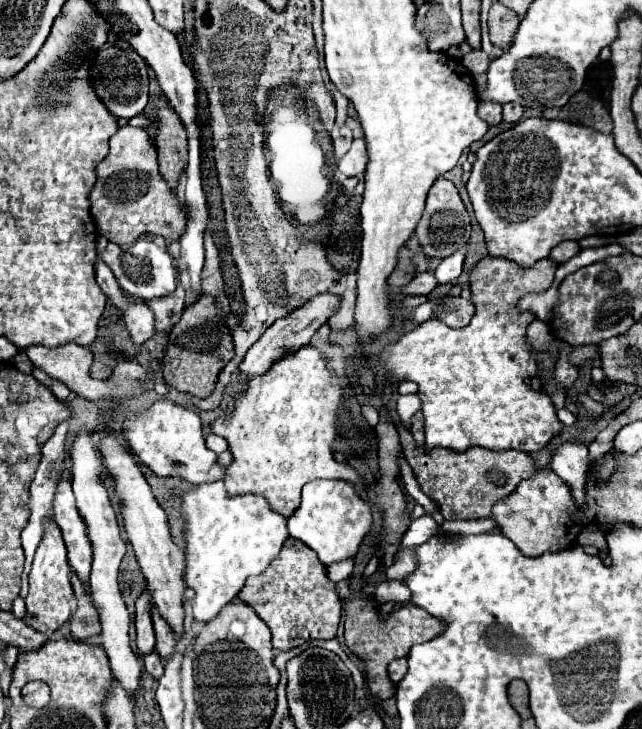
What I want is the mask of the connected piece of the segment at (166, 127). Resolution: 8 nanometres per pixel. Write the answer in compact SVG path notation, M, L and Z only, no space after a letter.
M164 95L154 97L154 123L158 127L158 135L154 139L158 149L158 163L160 173L168 181L172 189L178 185L178 175L184 171L188 161L188 143L186 143L186 129L170 107Z

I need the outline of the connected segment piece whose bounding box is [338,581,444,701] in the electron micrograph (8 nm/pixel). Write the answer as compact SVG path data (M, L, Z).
M346 581L338 583L338 593L340 593L340 599L346 601L344 603L344 609L346 609L346 623L344 623L346 645L350 647L350 651L354 651L366 663L368 689L372 691L372 695L376 699L384 701L384 699L392 697L394 689L396 689L388 677L388 671L386 671L388 663L392 659L406 657L412 645L424 643L424 641L430 641L432 637L436 637L444 629L444 625L442 625L442 621L434 619L432 615L424 613L420 607L416 607L412 603L406 603L406 607L398 609L396 613L390 613L386 619L380 619L378 609L368 599L362 599L360 595L352 595Z

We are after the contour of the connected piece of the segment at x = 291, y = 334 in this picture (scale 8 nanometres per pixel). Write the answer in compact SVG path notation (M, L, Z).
M326 293L324 295L316 295L314 299L310 299L302 307L298 307L296 311L292 311L290 315L286 315L284 319L278 319L276 323L272 323L272 327L268 327L264 331L264 335L248 349L244 361L240 363L240 371L242 371L244 379L248 379L252 375L266 373L268 367L272 365L272 361L280 359L284 355L284 351L296 351L302 345L310 343L310 339L316 333L316 329L320 325L324 325L330 319L330 315L338 309L338 303L340 303L340 297L338 295L326 295Z

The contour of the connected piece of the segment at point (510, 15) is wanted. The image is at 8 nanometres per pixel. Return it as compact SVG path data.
M492 3L490 13L488 13L488 31L490 31L490 41L500 47L506 49L508 43L512 41L512 35L518 27L518 15L514 11L510 11L508 7L504 7L502 3Z

